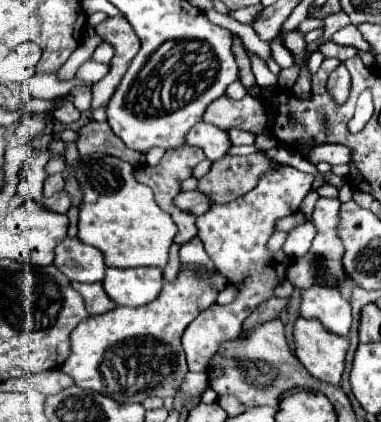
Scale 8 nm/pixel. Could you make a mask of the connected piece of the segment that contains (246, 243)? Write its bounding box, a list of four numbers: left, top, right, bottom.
[183,166,311,372]

